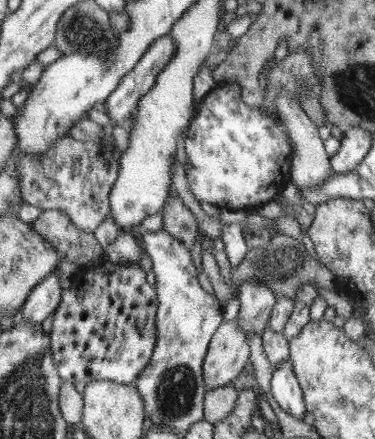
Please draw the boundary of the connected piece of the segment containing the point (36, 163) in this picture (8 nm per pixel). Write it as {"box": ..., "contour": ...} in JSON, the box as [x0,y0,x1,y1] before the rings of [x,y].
{"box":[18,136,120,233],"contour":[[[68,136],[56,139],[46,151],[18,155],[18,186],[24,203],[43,211],[56,210],[68,214],[78,229],[93,233],[107,218],[110,209],[109,195],[120,176],[120,159],[116,147],[96,140],[80,141]]]}

